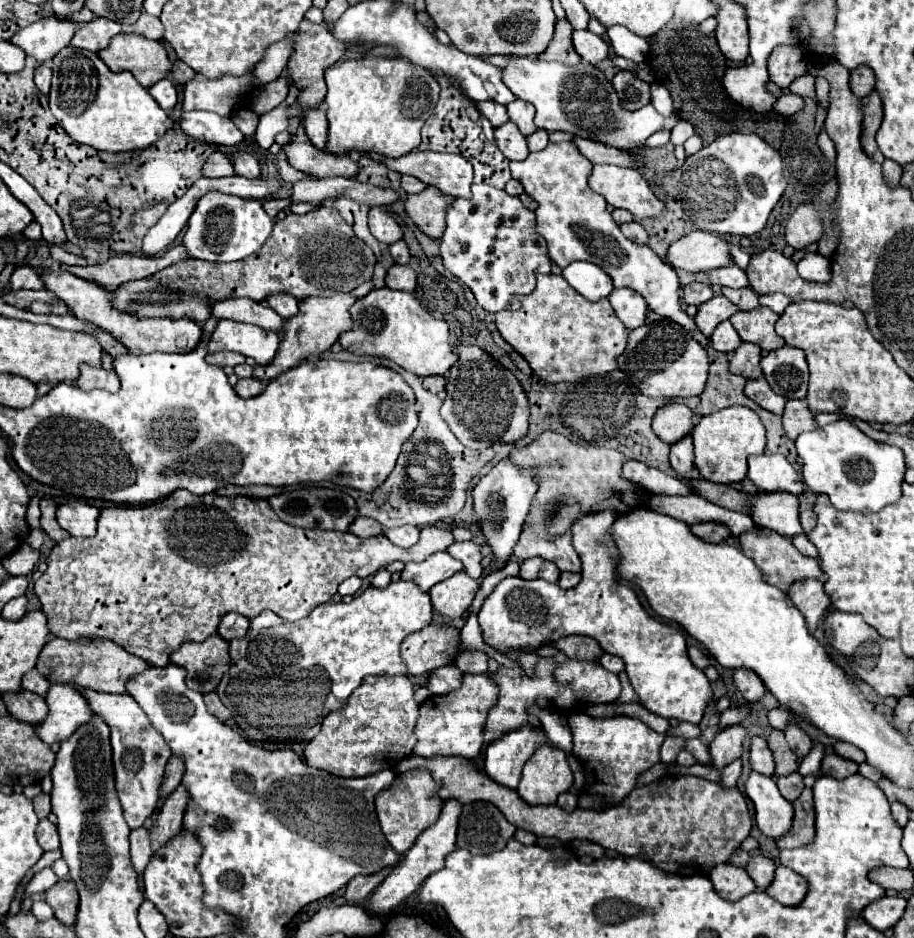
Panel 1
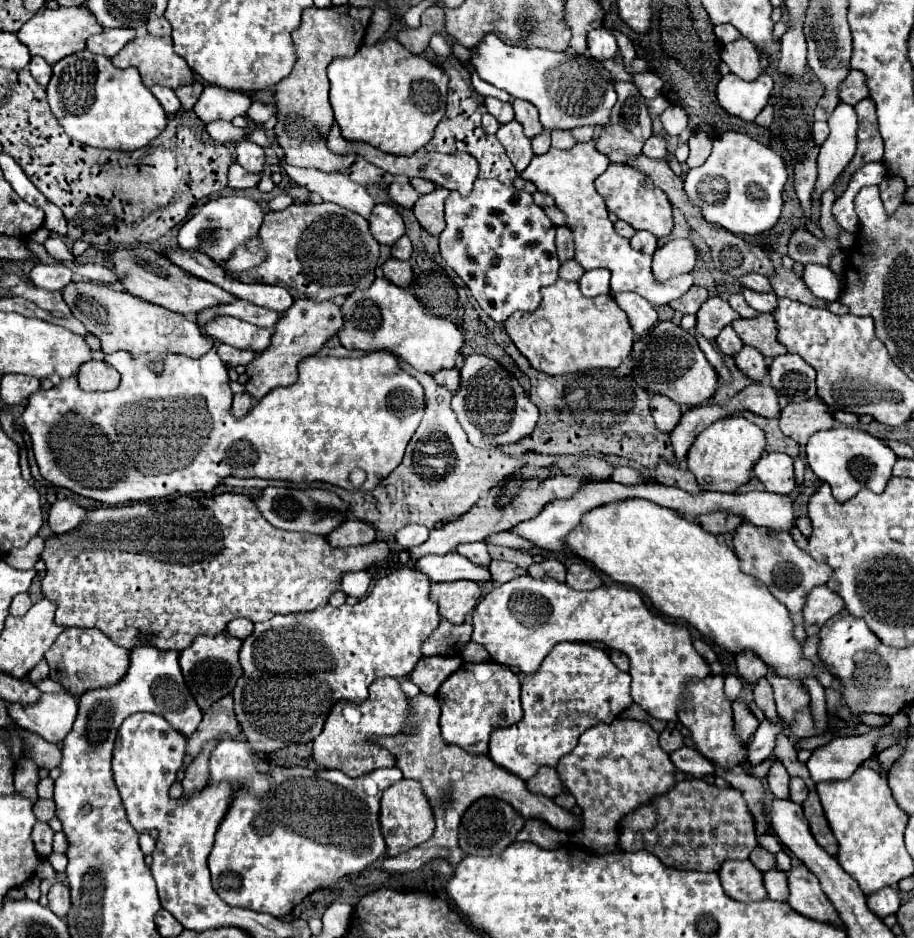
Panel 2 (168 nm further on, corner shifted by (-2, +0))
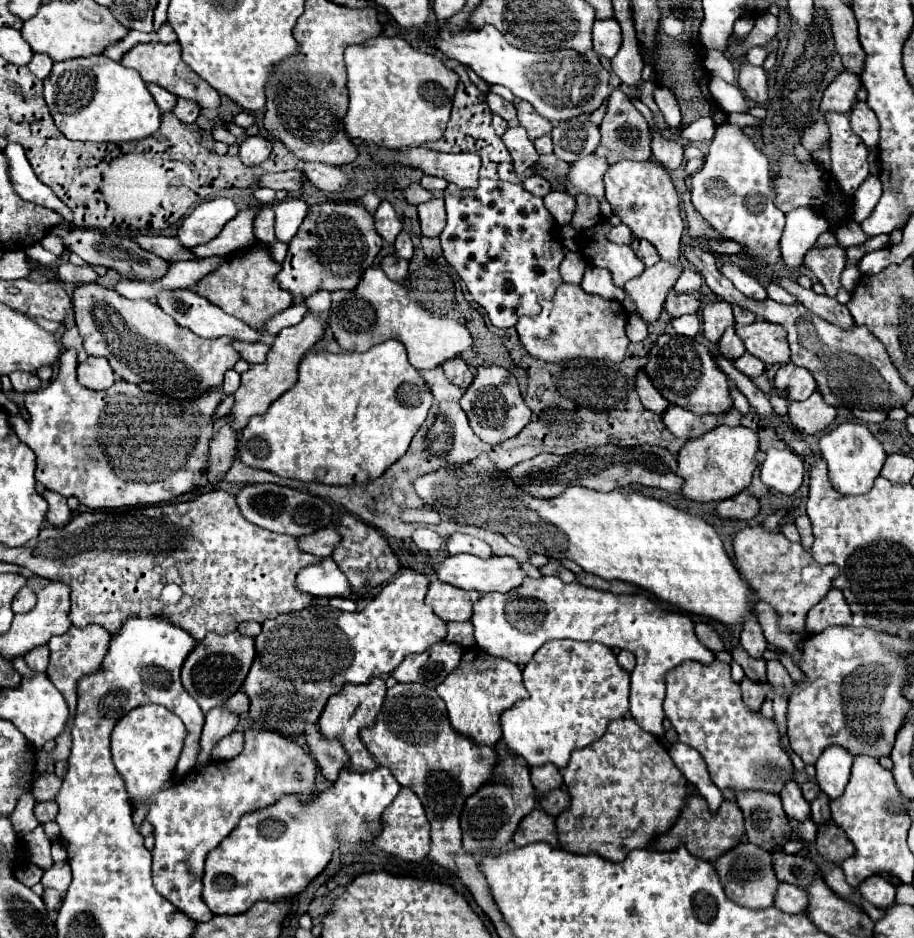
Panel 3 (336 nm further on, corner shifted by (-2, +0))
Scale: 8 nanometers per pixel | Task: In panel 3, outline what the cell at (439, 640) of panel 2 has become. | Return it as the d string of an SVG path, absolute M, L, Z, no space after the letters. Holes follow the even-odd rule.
M470 621L466 623L448 623L448 635L446 635L448 643L458 643L462 647L472 647L474 641L474 627Z

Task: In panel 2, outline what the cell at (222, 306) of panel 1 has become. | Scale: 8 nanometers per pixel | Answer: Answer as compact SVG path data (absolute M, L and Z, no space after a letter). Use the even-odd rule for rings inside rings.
M118 247L114 253L110 253L110 261L116 267L118 275L126 275L122 279L122 285L126 287L128 293L132 293L132 295L136 295L136 297L140 297L144 301L156 303L160 307L166 307L170 311L182 313L182 315L200 313L204 309L236 301L236 297L232 293L216 287L210 281L198 279L198 277L182 271L180 267L170 263L166 257L162 257L162 255L158 255L158 253L150 251L150 249L144 249L144 247L128 247L128 249Z

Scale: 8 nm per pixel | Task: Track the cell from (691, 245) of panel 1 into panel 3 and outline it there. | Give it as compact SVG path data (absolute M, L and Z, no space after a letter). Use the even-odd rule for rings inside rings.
M660 261L654 267L644 269L642 275L628 281L624 289L632 299L632 303L636 305L638 315L646 323L658 321L660 311L664 309L666 295L674 287L680 273L682 273L682 265L670 265L666 261Z

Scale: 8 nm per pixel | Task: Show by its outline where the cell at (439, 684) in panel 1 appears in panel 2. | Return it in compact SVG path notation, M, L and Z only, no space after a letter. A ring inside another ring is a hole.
M426 657L420 659L410 679L426 695L436 695L440 685L460 669L462 657Z

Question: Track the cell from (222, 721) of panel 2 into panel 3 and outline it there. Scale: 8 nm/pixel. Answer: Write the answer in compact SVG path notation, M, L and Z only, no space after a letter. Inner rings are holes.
M238 691L232 699L228 699L228 707L230 707L230 711L234 711L234 713L238 713L238 715L246 713L246 711L250 709L248 695L246 695L246 693L242 693L242 691Z

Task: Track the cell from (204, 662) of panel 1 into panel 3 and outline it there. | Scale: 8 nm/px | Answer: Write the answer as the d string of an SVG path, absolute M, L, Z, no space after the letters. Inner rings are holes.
M238 631L228 635L216 635L208 633L196 649L188 655L188 661L182 665L182 685L184 689L198 701L204 713L208 713L212 707L228 701L244 683L252 661L256 655L254 639L248 635L242 635Z

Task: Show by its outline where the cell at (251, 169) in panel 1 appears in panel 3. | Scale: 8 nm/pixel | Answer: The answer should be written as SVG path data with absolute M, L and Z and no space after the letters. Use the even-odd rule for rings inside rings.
M246 137L240 143L240 159L244 165L260 165L262 161L268 159L272 151L272 143L266 137Z

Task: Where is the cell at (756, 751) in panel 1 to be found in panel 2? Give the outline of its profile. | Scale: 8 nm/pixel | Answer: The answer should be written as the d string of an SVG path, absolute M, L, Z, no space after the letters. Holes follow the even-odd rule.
M774 761L770 771L768 771L768 787L776 797L788 797L788 771L784 769L784 765L780 761Z

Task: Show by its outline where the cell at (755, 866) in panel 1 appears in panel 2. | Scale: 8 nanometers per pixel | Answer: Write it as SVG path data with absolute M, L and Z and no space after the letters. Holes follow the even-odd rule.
M780 869L764 871L764 887L766 887L770 899L786 901L786 897L788 897L788 881L786 881L784 871L780 871Z

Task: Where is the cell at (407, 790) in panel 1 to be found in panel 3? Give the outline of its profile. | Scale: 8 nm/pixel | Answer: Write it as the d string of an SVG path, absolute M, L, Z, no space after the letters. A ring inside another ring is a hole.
M408 787L400 789L396 799L382 813L382 821L384 821L384 829L382 829L380 837L374 839L374 845L378 849L384 849L386 853L398 855L406 861L422 861L428 855L430 823L426 819L426 813L424 813L424 807L422 807L420 799L416 797L416 793L412 789L408 789Z

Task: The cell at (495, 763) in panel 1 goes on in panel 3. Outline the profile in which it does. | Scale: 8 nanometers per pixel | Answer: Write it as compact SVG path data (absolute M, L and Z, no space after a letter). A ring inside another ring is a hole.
M554 639L544 643L524 667L524 685L530 697L504 711L500 723L504 731L504 743L516 755L524 757L528 767L554 763L558 769L562 769L568 765L570 751L588 747L592 741L600 739L606 733L608 723L624 717L630 707L630 673L618 665L612 649L602 643L584 643L574 639Z

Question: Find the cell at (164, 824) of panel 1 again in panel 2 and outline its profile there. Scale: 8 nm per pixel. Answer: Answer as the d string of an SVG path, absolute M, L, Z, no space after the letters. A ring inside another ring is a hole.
M210 741L202 753L188 765L188 769L184 771L184 779L182 779L182 799L190 799L192 795L200 793L204 787L206 787L206 781L208 781L208 757L210 757L210 751L214 749L216 741Z

